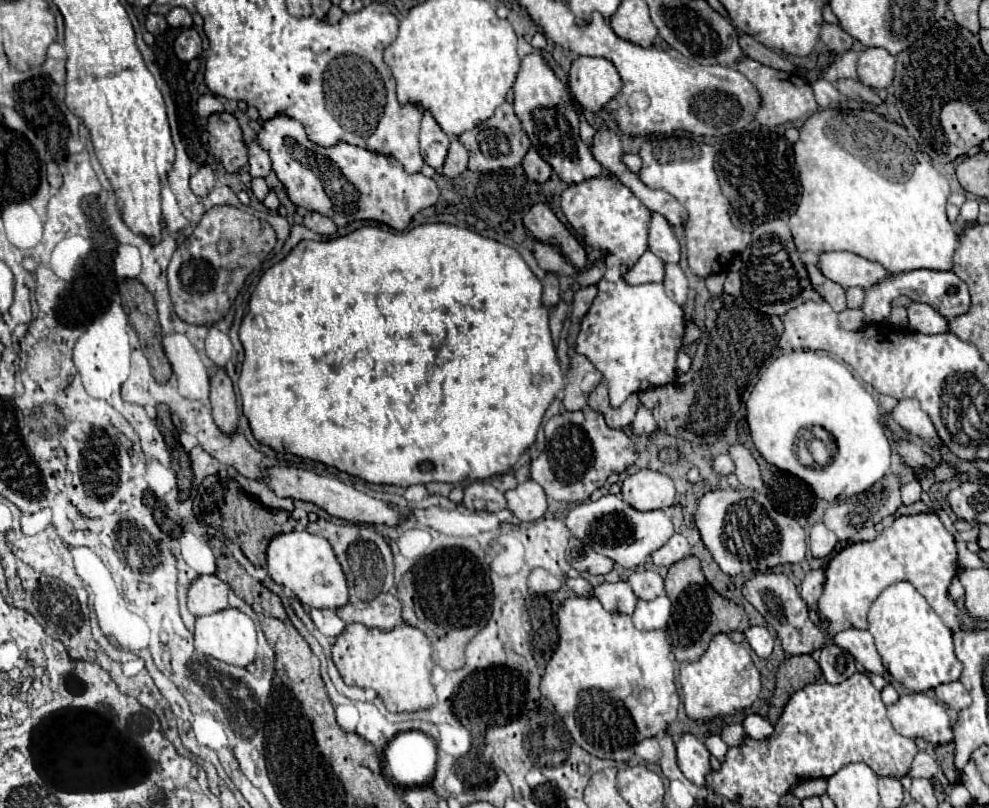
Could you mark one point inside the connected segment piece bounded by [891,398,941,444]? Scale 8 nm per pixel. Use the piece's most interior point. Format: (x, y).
(908, 414)

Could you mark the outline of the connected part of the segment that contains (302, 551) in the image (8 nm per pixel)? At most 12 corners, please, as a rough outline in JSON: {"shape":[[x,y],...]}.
{"shape":[[307,530],[271,540],[267,572],[305,608],[349,604],[331,544]]}

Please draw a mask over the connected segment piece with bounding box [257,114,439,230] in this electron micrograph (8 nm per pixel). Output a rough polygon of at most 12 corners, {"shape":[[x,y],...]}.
{"shape":[[287,114],[257,138],[295,206],[405,230],[433,178]]}

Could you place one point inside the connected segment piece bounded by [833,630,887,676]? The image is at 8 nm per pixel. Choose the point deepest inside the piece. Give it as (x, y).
(859, 643)

